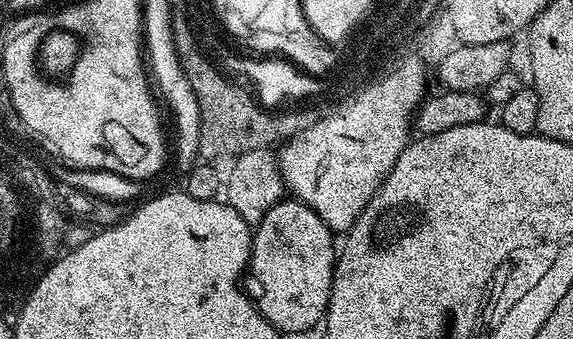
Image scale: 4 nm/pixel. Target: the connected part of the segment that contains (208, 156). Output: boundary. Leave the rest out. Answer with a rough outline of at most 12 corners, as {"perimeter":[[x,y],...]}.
{"perimeter":[[217,76],[199,80],[202,161],[268,149],[319,112],[257,112]]}

